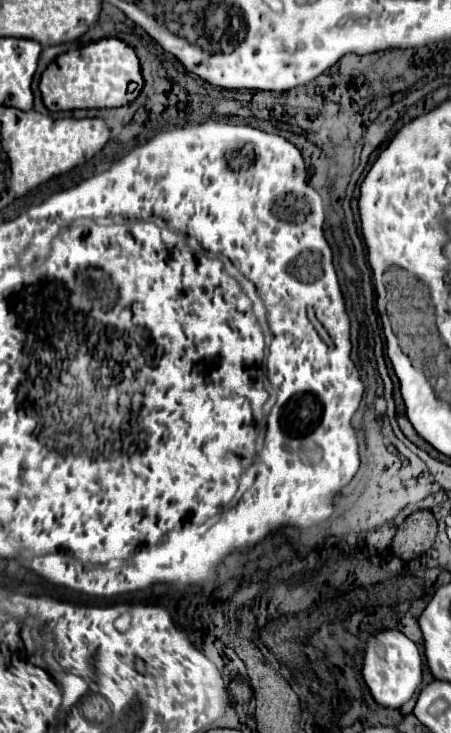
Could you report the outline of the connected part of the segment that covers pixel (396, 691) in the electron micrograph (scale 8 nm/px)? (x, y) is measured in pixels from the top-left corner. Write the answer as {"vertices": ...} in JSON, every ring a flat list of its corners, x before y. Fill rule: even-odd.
{"vertices":[[383,631,369,639,365,659,363,659,363,679,373,695,373,699,389,709,399,709,407,703,417,687,421,685,423,659,419,647,399,631]]}

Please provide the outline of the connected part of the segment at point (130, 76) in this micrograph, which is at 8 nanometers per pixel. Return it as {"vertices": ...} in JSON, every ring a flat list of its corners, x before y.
{"vertices":[[101,39,81,49,59,55,41,75,43,103,49,111,121,107,137,99,143,89,141,67,135,51,121,39]]}

